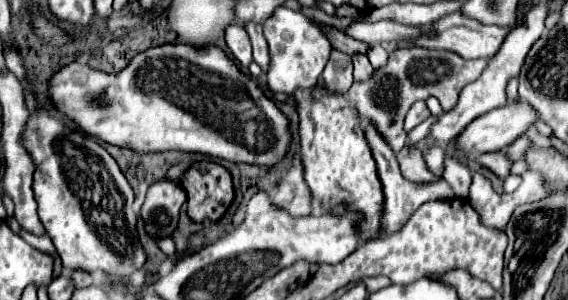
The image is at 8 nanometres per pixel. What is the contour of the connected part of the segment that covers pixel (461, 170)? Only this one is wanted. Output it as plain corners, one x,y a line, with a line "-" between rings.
446,158
446,168
444,168
444,180
452,186
454,198
468,198
468,188
472,182
470,170
458,162
458,158

